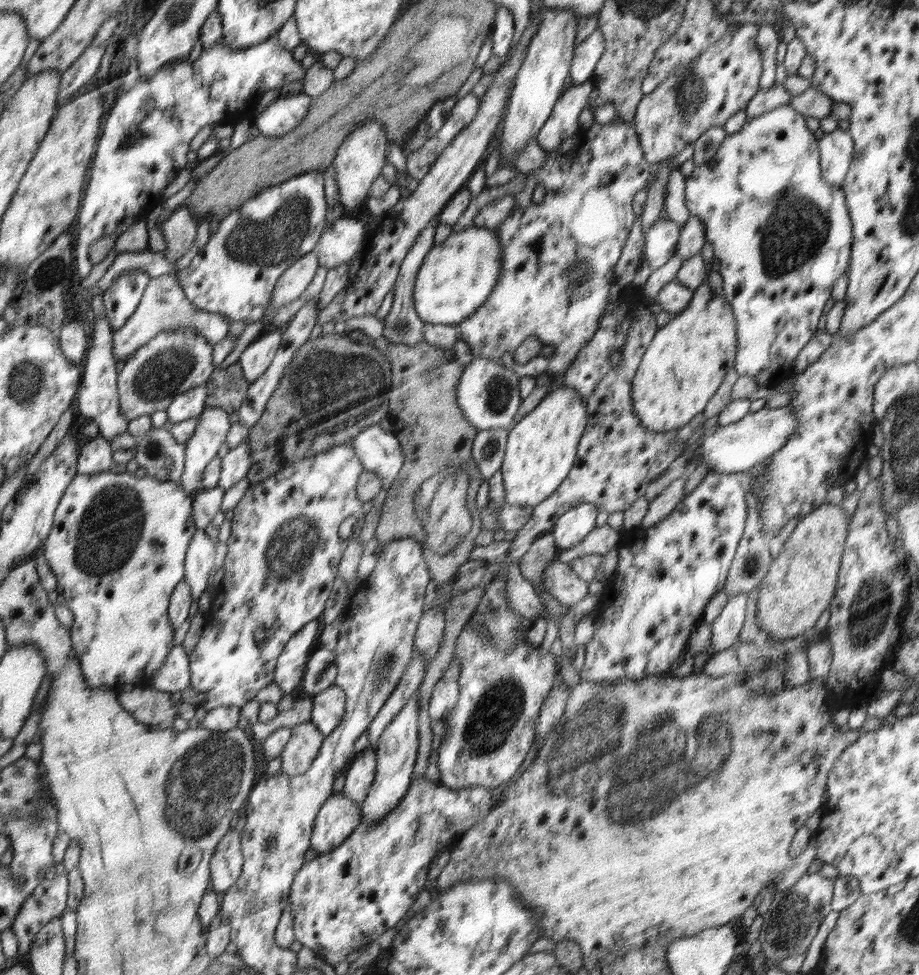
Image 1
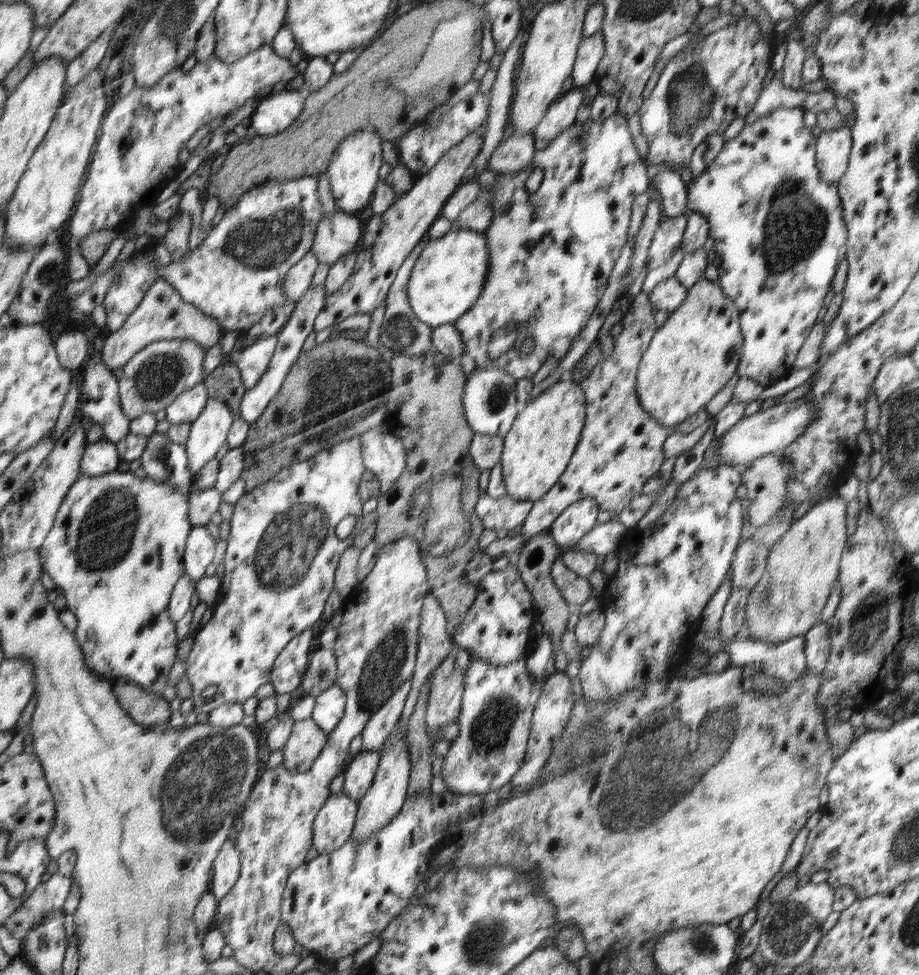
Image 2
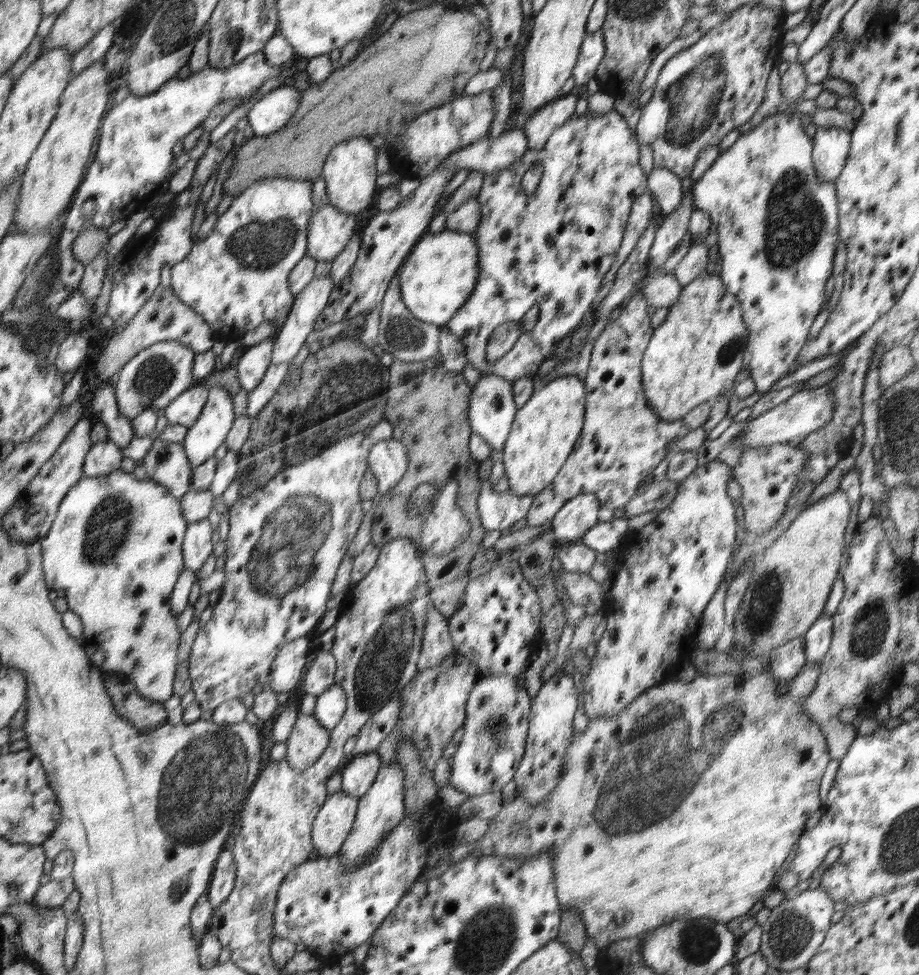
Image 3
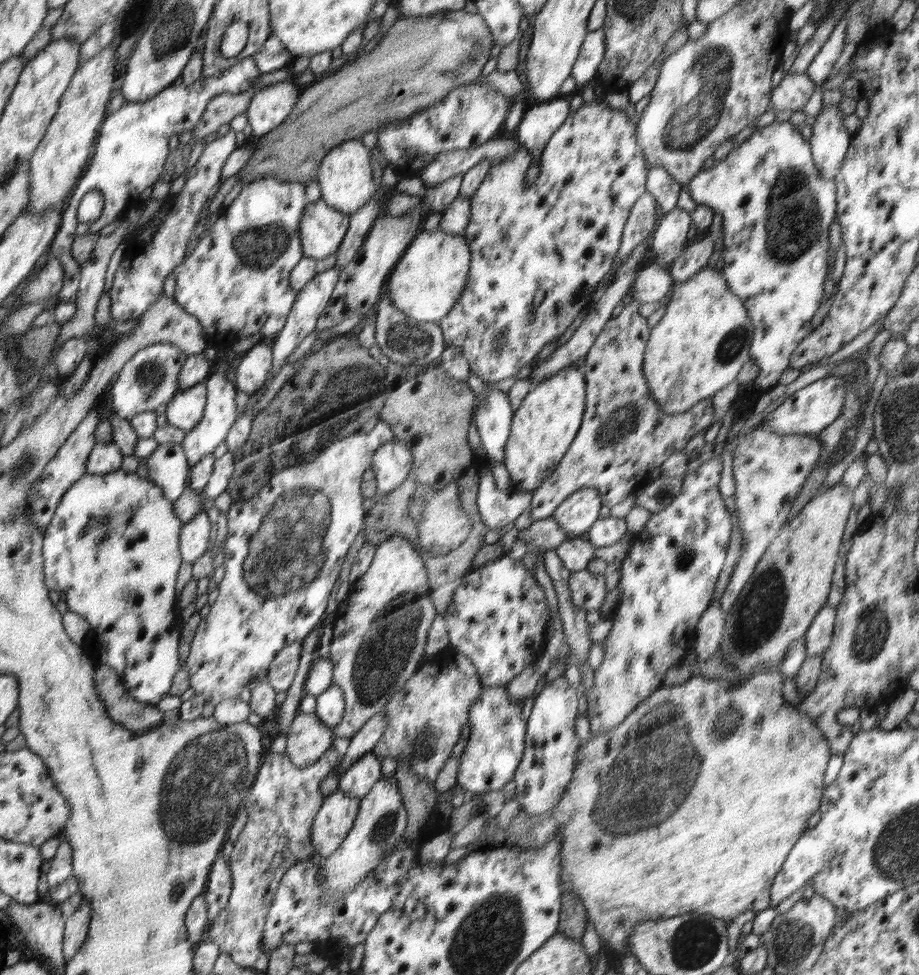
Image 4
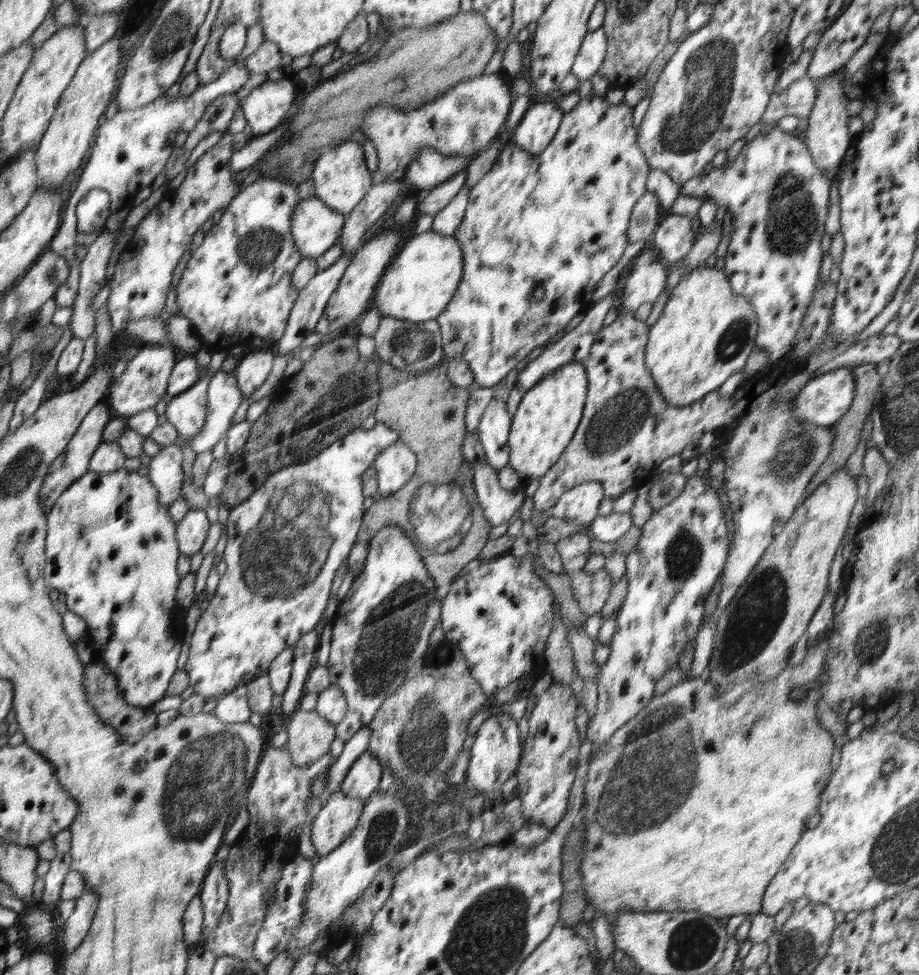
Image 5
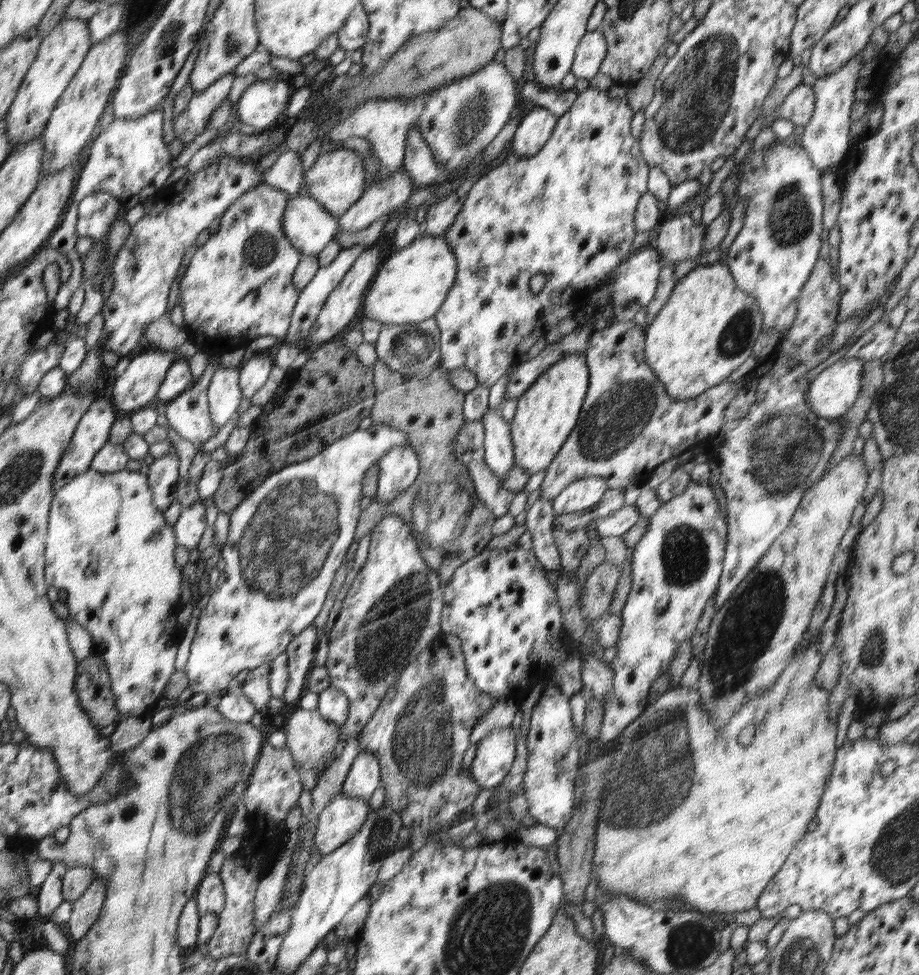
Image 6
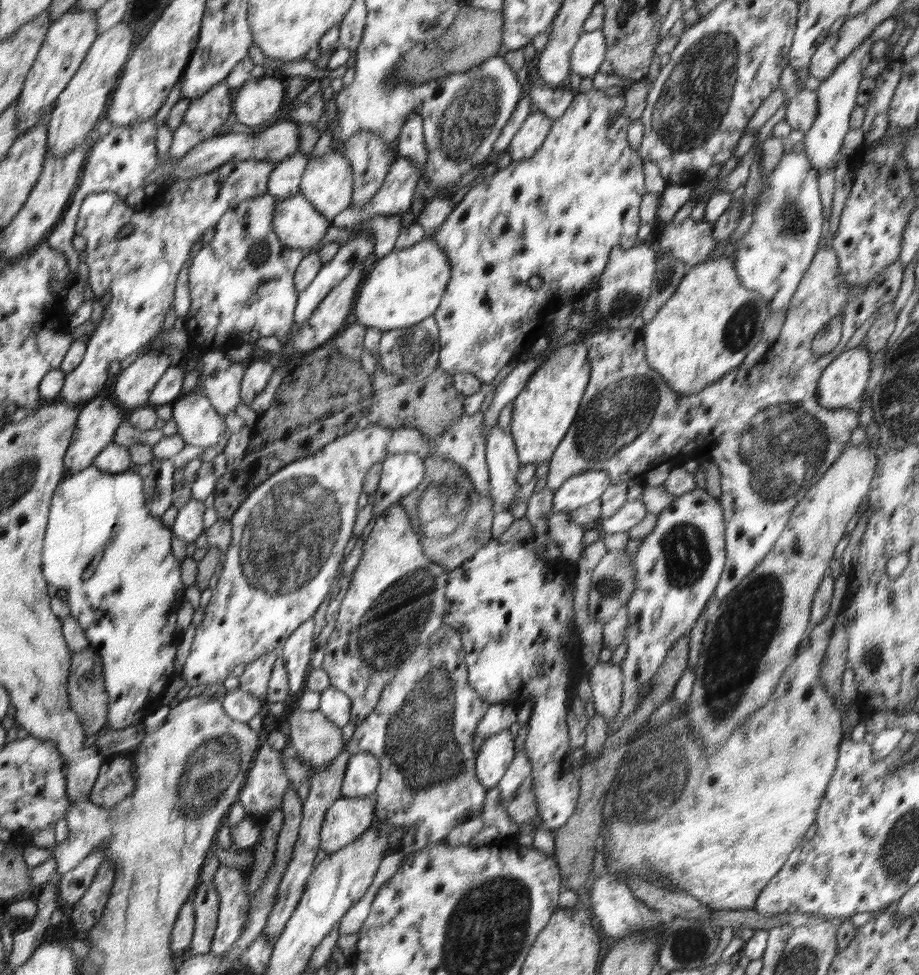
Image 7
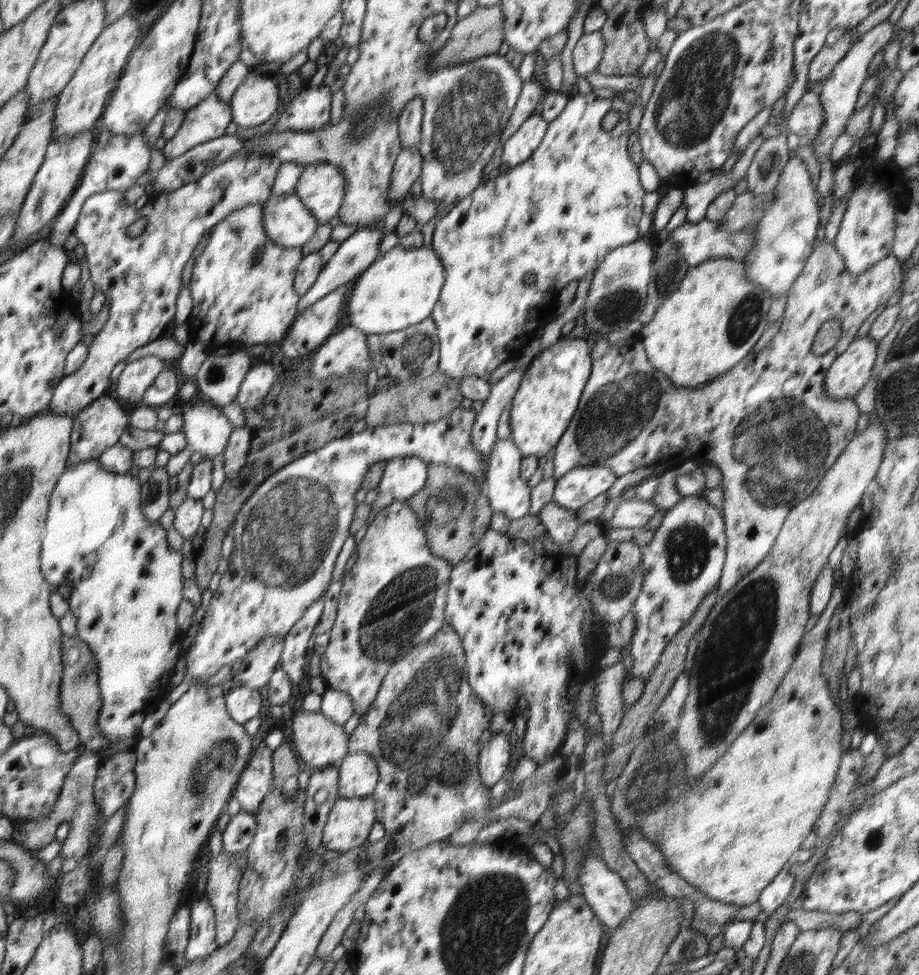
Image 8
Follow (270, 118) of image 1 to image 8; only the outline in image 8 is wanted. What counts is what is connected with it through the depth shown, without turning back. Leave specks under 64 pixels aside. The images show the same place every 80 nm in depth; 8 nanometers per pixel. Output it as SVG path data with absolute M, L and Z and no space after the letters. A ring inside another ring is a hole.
M248 74L229 100L232 122L242 128L266 122L278 106L279 86L268 76Z

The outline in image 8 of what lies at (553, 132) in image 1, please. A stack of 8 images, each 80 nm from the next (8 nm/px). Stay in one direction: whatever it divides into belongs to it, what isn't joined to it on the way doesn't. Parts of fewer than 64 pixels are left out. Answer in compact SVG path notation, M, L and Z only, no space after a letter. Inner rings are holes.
M540 115L529 116L503 144L500 164L507 164L509 168L514 168L528 160L542 142L548 125L549 122Z

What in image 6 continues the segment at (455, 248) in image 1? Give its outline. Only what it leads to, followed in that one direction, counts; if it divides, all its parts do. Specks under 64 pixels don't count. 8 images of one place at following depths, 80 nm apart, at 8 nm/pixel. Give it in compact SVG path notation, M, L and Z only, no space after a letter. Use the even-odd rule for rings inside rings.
M423 233L417 236L406 248L391 250L389 256L378 269L367 293L365 294L360 315L372 320L379 320L382 324L420 323L433 317L444 302L448 291L452 288L456 278L457 262L450 245L438 235Z

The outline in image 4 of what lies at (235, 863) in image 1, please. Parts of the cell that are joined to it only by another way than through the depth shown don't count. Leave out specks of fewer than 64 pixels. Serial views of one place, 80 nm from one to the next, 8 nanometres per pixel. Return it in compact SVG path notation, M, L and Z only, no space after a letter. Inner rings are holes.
M223 856L216 858L208 875L208 886L204 892L204 901L208 908L208 923L218 917L218 913L226 907L231 896L232 875L229 859Z

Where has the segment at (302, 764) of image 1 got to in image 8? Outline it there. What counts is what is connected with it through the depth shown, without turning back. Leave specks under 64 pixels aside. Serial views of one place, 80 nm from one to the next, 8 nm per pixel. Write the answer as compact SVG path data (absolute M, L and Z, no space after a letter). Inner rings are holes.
M302 710L290 713L292 722L292 740L294 752L300 758L305 768L321 770L332 767L342 761L349 753L348 735L344 733L343 724L336 724L321 712L304 712Z

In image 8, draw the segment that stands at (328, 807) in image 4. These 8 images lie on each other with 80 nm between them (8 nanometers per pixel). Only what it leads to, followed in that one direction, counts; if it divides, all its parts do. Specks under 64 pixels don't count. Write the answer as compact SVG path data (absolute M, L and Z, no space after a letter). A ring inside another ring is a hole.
M372 796L335 801L323 828L322 846L330 854L358 848L374 831L377 820Z

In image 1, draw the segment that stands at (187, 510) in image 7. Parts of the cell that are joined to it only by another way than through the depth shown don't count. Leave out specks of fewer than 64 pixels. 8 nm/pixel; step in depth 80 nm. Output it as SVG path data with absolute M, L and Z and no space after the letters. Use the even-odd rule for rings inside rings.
M204 529L195 532L191 545L187 549L186 581L191 588L191 598L199 598L206 590L210 580L210 570L214 566L215 544L205 533Z

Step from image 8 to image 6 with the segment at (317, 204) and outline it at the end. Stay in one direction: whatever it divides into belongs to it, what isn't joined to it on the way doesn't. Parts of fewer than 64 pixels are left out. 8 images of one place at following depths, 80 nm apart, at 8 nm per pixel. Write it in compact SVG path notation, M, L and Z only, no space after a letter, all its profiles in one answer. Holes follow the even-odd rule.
M334 149L321 152L312 167L303 175L307 186L307 193L320 202L324 209L328 210L334 217L344 215L356 201L362 196L366 186L364 184L365 170L363 159L352 149Z

